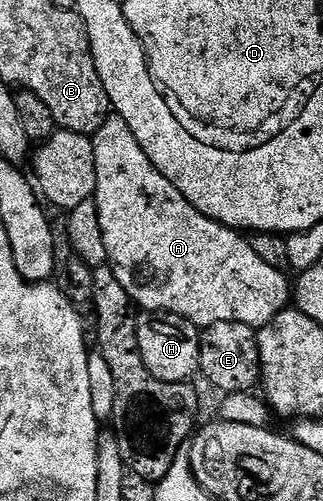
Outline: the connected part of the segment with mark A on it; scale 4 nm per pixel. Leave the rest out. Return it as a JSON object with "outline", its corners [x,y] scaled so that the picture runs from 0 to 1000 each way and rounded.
{"outline":[[[331,232],[285,277],[297,307],[288,403],[310,427],[334,521],[375,545],[430,617],[548,623],[619,659],[669,643],[743,643],[796,659],[885,621],[904,599],[889,545],[814,523],[746,461],[619,427],[471,331],[384,236]]]}

